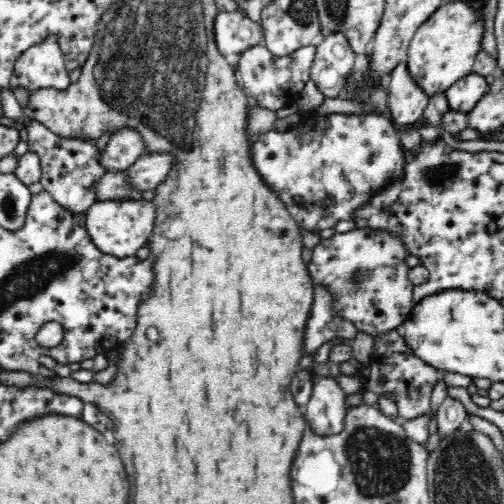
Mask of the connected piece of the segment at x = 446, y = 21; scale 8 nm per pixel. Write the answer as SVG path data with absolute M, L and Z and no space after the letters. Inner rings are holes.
M446 2L443 4L442 8L438 8L430 16L430 19L422 24L421 28L418 28L416 35L410 42L410 47L406 54L406 64L413 82L418 84L418 87L422 89L422 93L428 95L428 98L444 93L450 86L458 83L458 80L472 73L474 58L481 50L481 41L484 34L485 24L482 18L479 18L479 14L469 8L468 4L465 4L465 2Z

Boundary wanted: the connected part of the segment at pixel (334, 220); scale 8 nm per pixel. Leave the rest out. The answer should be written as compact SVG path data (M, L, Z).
M329 113L319 115L314 126L302 122L284 132L270 129L259 136L251 153L258 174L287 206L299 228L319 235L322 230L335 228L340 221L352 221L354 213L373 196L390 183L403 179L407 150L402 147L397 131L387 114Z

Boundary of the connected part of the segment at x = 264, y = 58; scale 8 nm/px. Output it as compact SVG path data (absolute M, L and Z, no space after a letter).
M315 44L298 48L288 56L276 56L264 45L254 46L240 54L238 78L252 101L261 107L277 111L284 106L297 105L302 89L311 80L310 70L315 53Z

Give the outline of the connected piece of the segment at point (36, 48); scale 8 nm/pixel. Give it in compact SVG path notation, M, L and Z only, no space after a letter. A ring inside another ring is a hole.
M49 35L42 43L30 46L24 50L17 58L14 68L13 78L10 79L9 92L14 93L18 87L24 88L29 94L32 91L41 88L55 88L56 90L66 90L70 82L69 71L66 69L66 60L60 45L58 45L58 36Z

